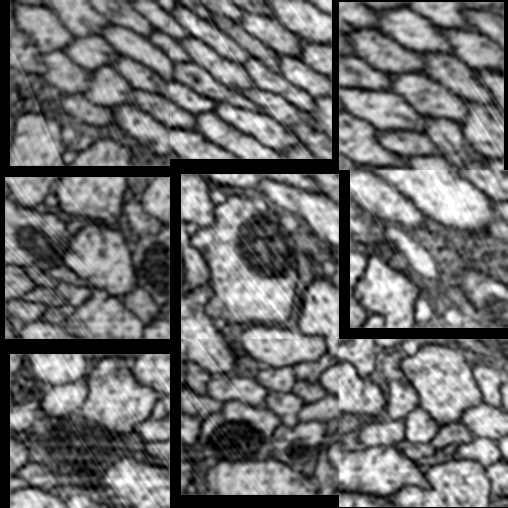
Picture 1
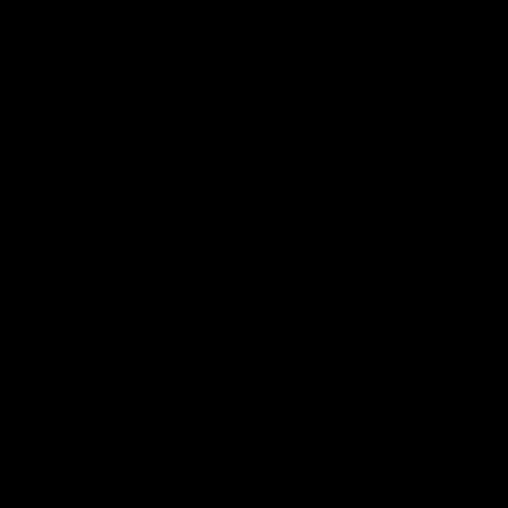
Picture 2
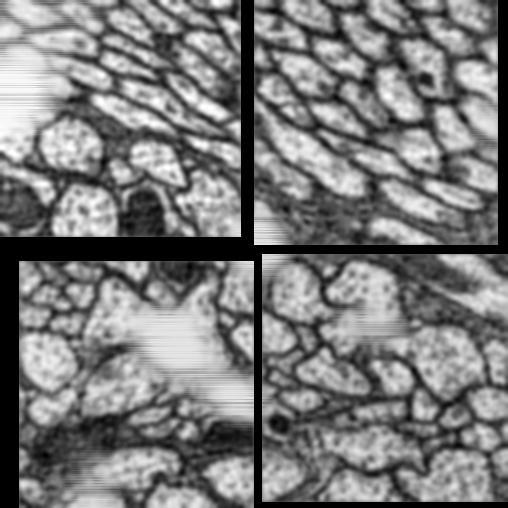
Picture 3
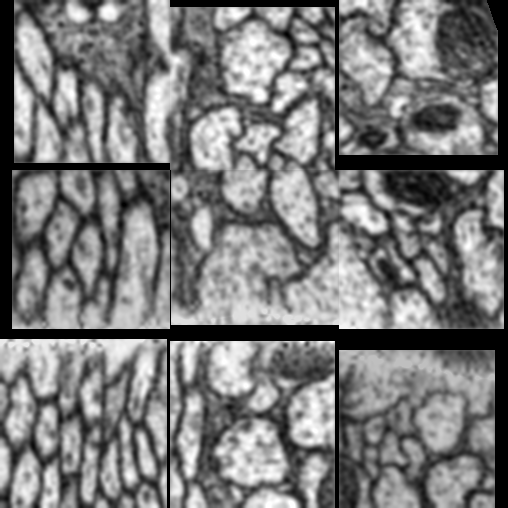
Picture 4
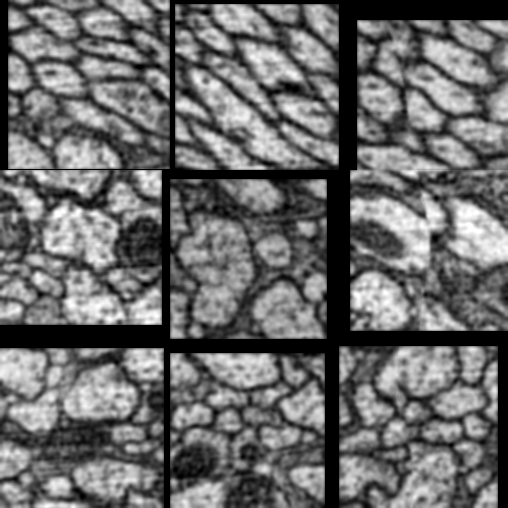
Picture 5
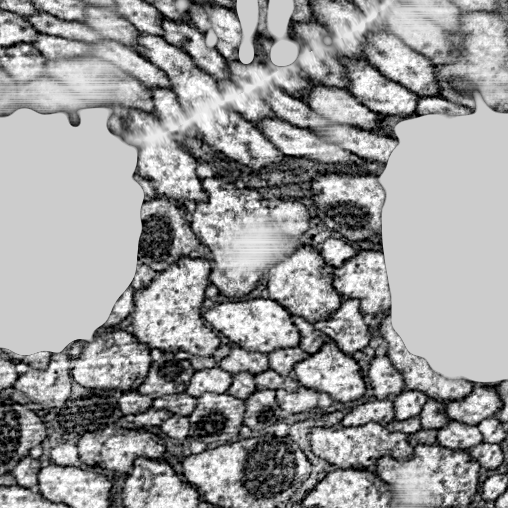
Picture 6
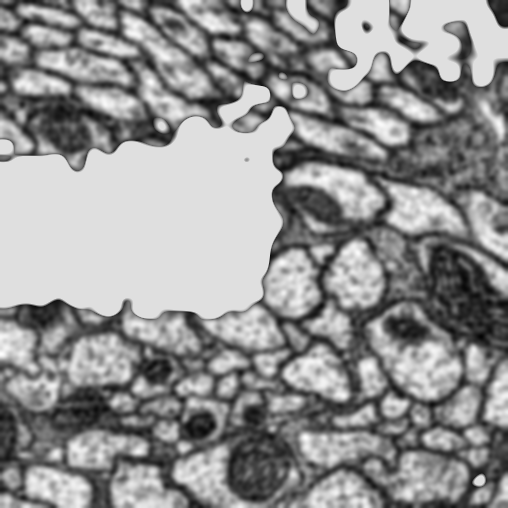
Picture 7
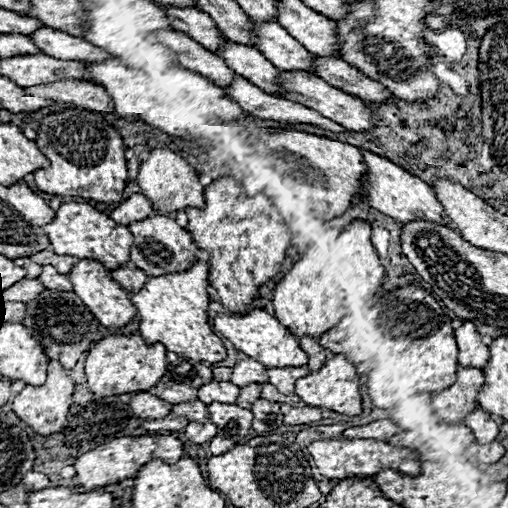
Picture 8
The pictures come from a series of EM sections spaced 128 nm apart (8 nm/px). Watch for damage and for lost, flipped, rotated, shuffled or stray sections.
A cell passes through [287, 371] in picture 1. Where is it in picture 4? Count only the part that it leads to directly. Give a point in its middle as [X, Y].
[326, 183]

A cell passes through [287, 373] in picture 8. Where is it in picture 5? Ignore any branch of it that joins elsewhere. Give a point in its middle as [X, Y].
[266, 397]

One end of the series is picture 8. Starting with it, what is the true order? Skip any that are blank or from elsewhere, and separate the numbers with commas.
8, 7, 6, 5, 4, 3, 1

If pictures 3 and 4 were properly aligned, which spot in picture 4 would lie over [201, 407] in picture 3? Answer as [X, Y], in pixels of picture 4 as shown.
[398, 225]

